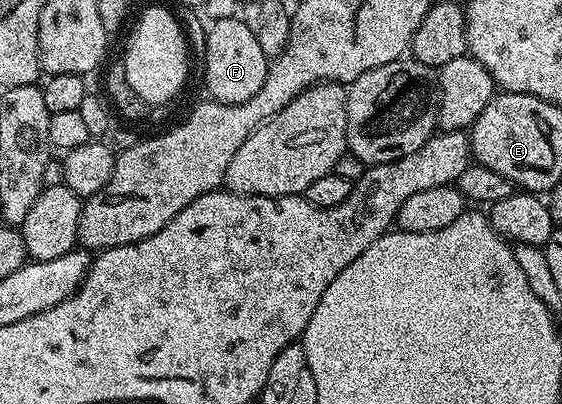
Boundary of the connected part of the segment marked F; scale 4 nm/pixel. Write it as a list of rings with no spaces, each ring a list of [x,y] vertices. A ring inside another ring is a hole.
[[[224,18],[213,21],[206,32],[206,88],[209,99],[219,104],[248,102],[252,94],[264,86],[268,58],[256,42],[256,34],[248,30],[241,18]]]

